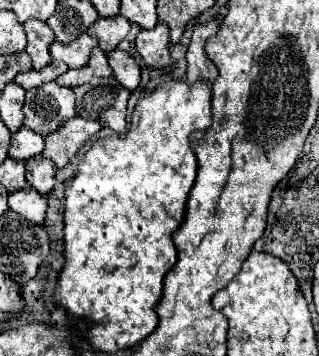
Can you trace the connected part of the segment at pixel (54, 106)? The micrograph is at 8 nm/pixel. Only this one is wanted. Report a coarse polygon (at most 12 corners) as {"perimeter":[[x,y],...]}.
{"perimeter":[[49,81],[27,91],[25,127],[45,137],[77,115],[75,93]]}

